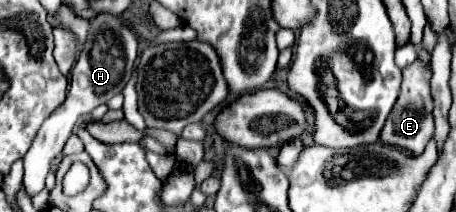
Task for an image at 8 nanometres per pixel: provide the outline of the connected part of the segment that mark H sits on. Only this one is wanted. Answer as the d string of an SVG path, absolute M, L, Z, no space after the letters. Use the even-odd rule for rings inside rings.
M97 16L91 22L85 46L71 70L71 86L65 104L61 104L61 108L57 108L53 116L45 120L29 152L23 156L23 190L27 196L35 196L45 188L45 176L51 170L51 160L63 150L75 122L81 116L91 114L93 108L105 104L109 98L113 98L125 88L125 84L131 78L135 58L137 58L137 38L133 30L127 24L123 24L121 18Z

